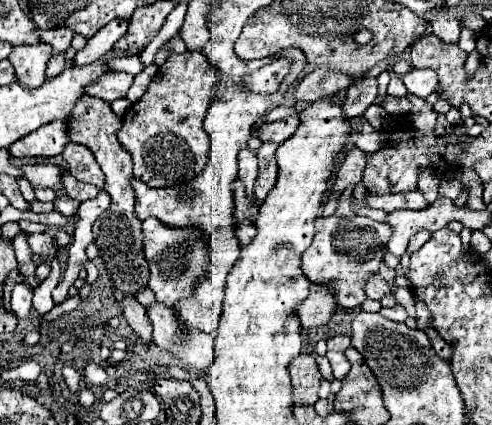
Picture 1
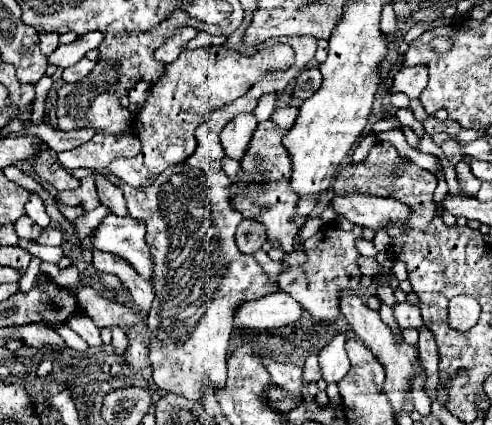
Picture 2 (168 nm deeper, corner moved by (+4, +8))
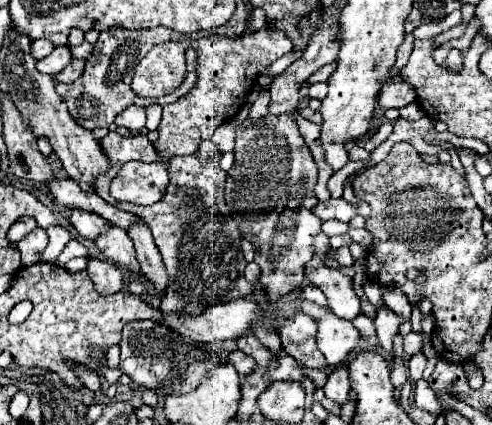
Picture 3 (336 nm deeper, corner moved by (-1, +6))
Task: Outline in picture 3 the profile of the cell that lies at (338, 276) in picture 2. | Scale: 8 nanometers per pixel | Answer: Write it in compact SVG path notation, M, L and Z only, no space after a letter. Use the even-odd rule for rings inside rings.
M303 304L302 311L318 322L318 348L330 366L340 366L350 350L358 348L360 332L350 320L340 320L328 308L317 304Z

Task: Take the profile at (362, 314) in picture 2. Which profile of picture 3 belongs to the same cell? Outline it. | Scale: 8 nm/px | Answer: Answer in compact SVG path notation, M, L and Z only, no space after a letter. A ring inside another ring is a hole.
M314 256L306 264L306 280L326 294L328 306L336 316L352 320L352 316L360 314L360 298L354 290L354 282L338 268L328 268Z

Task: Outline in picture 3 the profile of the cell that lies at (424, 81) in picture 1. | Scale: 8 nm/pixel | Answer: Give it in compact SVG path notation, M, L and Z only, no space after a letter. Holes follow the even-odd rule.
M390 80L386 82L386 86L382 86L380 96L378 96L378 104L384 110L386 108L402 108L416 100L418 100L418 94L408 82L390 82Z

